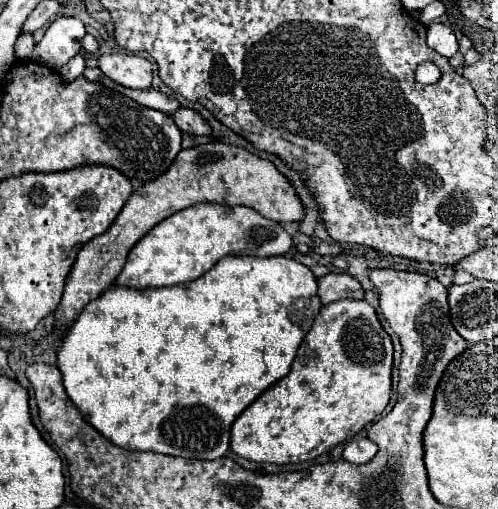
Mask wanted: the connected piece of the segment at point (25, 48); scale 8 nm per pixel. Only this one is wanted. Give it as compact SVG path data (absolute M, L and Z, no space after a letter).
M20 35L20 39L16 41L16 53L30 57L32 51L34 51L34 37L32 35Z

